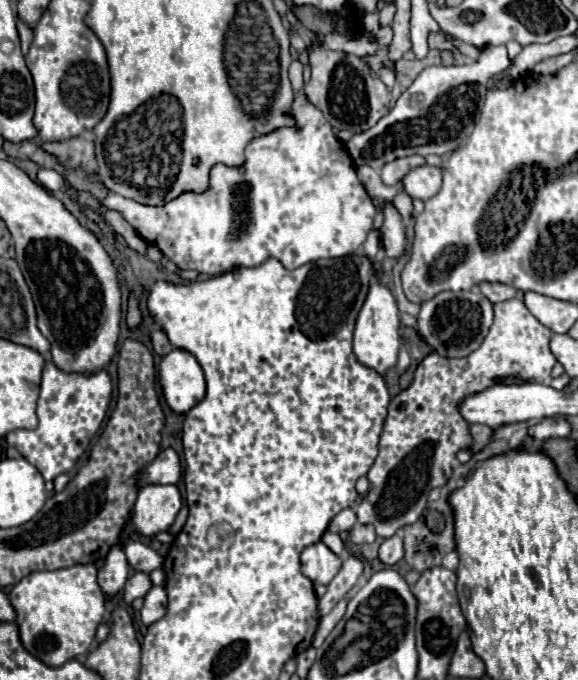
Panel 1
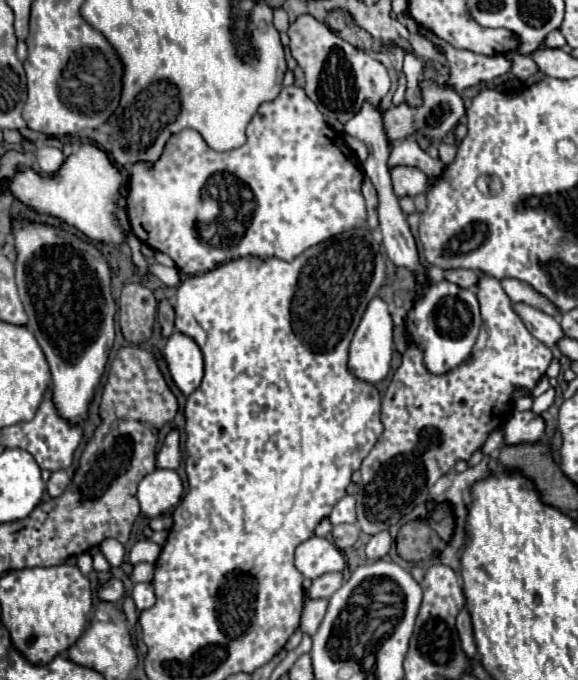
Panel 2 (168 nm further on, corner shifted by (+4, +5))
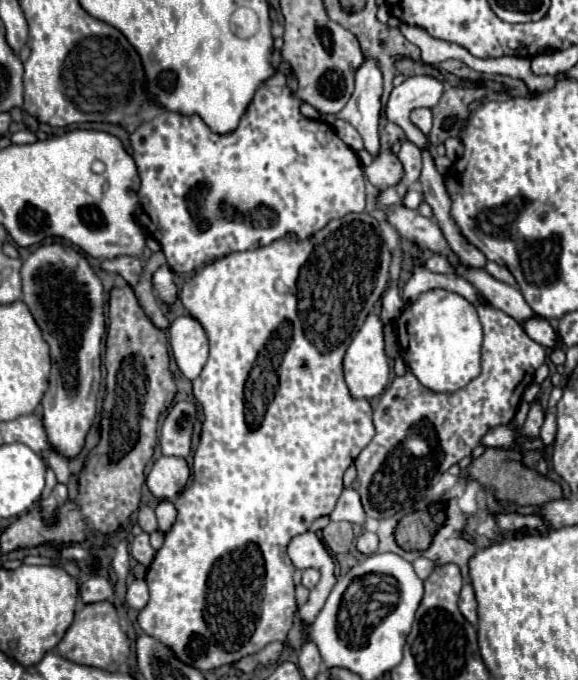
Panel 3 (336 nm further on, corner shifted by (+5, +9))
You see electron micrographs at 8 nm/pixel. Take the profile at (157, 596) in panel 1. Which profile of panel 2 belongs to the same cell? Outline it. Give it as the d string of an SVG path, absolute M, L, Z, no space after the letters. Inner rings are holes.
M136 583L134 591L132 591L132 597L134 597L134 603L136 603L138 611L150 609L156 603L156 595L154 595L152 583Z

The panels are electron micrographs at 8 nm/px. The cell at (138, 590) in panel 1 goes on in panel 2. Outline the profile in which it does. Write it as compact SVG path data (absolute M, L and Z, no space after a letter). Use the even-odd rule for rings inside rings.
M110 579L108 583L104 583L98 591L98 597L104 601L120 601L124 597L124 583L120 579Z

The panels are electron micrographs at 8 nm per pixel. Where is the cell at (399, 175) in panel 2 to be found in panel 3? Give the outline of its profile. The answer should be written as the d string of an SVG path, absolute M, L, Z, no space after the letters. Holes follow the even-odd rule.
M383 149L381 155L377 155L377 159L371 161L371 165L365 165L363 171L369 183L375 185L377 189L387 189L391 185L397 185L403 177L401 161L387 149Z

